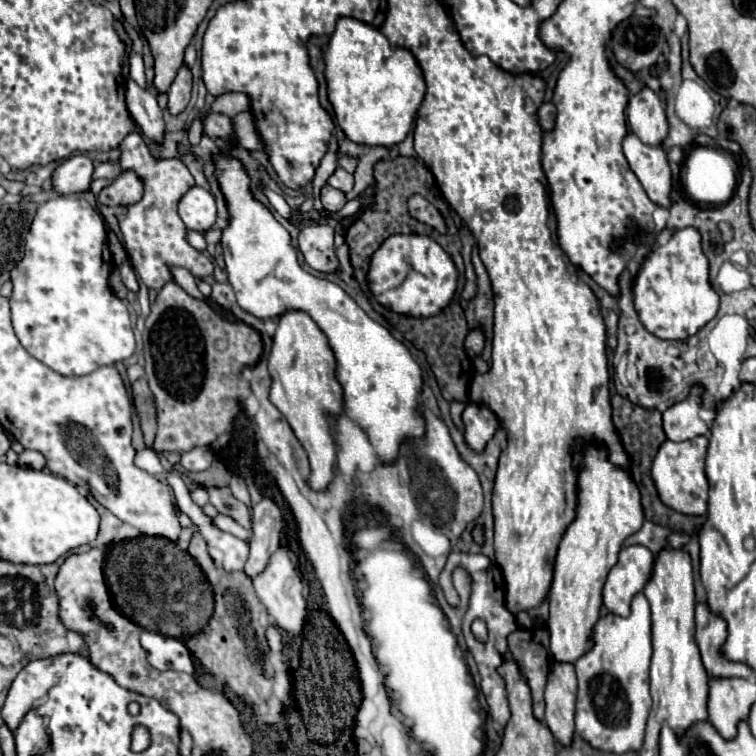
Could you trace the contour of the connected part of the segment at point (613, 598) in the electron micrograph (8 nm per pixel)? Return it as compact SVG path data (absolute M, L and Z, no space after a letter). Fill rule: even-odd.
M624 546L604 584L604 606L618 616L628 616L630 602L648 582L652 564L654 554L646 546Z

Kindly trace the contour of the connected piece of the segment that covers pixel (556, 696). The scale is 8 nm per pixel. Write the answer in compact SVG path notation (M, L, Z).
M554 662L546 684L546 726L560 744L568 744L574 736L574 704L576 704L576 670L570 662Z

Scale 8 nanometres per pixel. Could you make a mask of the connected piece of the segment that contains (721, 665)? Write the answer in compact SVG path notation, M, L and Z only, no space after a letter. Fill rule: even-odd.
M698 602L696 604L696 642L698 642L698 648L700 648L700 654L702 654L702 662L704 662L704 668L708 672L708 676L752 676L754 670L742 662L732 662L724 656L722 648L724 648L724 642L726 642L726 636L728 636L728 626L724 622L724 618L720 614L714 614L708 604L704 602Z

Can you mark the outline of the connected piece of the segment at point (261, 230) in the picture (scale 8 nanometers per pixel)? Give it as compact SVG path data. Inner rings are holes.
M214 154L212 162L230 216L220 244L228 282L236 292L240 308L258 318L280 316L290 308L304 310L312 316L328 336L336 356L336 374L344 388L344 412L368 434L378 460L392 462L402 440L424 436L424 420L420 416L418 400L422 388L420 366L414 362L410 350L398 342L390 330L368 318L368 314L338 284L316 278L298 266L290 234L272 212L254 198L250 174L238 158Z

